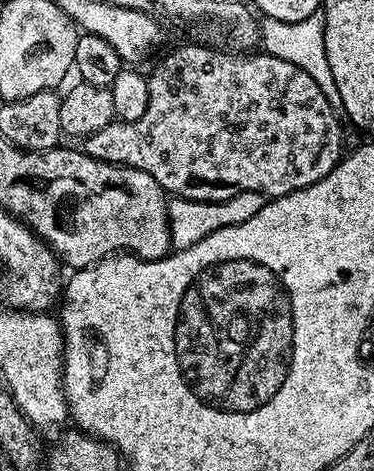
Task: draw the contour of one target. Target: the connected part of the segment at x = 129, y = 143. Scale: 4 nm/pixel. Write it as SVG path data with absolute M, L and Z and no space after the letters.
M181 45L178 49L171 50L161 61L161 77L154 76L149 82L147 111L143 111L143 115L139 115L139 119L134 121L114 119L110 125L103 127L103 131L95 131L90 137L84 138L84 153L112 165L126 165L132 169L147 171L147 175L151 175L151 179L155 179L155 183L159 183L166 194L173 197L186 197L192 201L226 201L243 191L255 191L263 194L266 199L272 199L307 187L326 177L342 159L341 144L344 143L345 137L341 134L342 118L327 99L327 95L319 91L319 83L315 83L315 79L311 79L307 71L295 67L295 63L287 63L287 59L273 57L270 53L264 51L257 51L252 55L246 55L241 51L229 53L208 49L205 45Z

